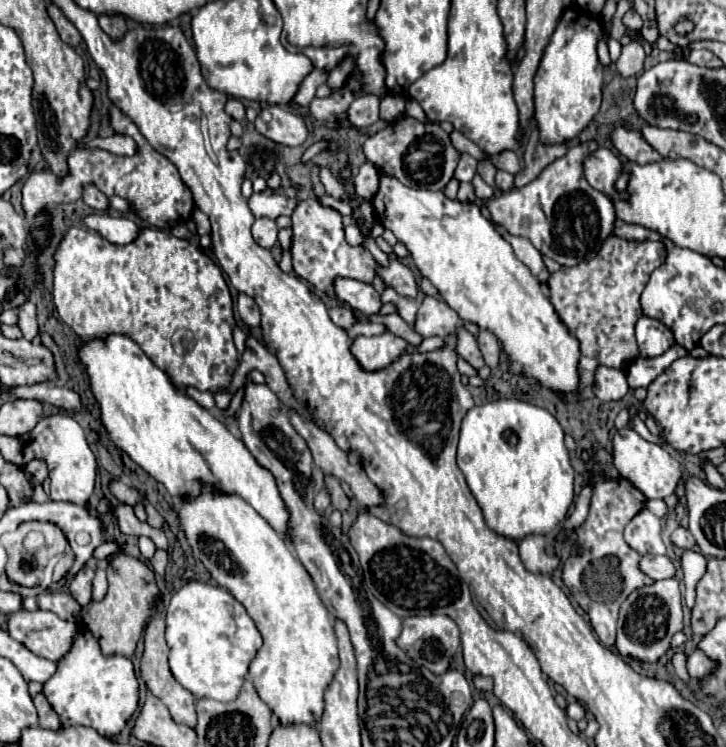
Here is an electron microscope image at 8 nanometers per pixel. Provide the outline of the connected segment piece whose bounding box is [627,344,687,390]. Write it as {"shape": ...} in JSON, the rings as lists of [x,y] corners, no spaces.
{"shape":[[[679,344],[671,346],[667,352],[663,352],[661,356],[655,358],[637,358],[635,362],[629,364],[629,372],[627,372],[627,382],[629,386],[635,390],[639,386],[649,386],[649,382],[653,378],[657,378],[657,374],[661,374],[661,370],[665,370],[673,360],[685,356],[687,350]]]}

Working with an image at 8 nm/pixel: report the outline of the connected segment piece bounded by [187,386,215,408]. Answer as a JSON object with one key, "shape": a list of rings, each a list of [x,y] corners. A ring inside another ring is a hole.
{"shape":[[[193,386],[187,388],[187,396],[191,396],[191,398],[193,398],[199,406],[203,406],[203,408],[209,408],[209,402],[215,402],[215,398],[213,398],[211,392],[199,392],[199,390],[193,388]]]}

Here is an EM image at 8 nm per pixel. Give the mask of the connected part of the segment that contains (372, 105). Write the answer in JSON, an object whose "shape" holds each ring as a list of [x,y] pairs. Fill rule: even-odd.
{"shape":[[[373,94],[357,96],[347,110],[347,118],[355,128],[367,128],[375,124],[379,120],[379,98]]]}

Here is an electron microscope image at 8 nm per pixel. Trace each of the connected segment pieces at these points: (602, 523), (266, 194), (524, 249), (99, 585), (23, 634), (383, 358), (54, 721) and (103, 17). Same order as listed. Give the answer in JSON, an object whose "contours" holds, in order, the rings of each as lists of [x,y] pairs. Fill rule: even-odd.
{"contours":[[[[603,474],[601,480],[587,478],[583,486],[593,488],[589,516],[585,524],[575,530],[577,534],[575,544],[583,548],[583,554],[571,554],[561,564],[561,572],[563,572],[561,578],[563,578],[563,584],[571,590],[573,598],[589,614],[591,626],[599,642],[611,648],[615,644],[615,626],[617,626],[617,612],[621,602],[633,590],[639,588],[639,580],[641,580],[641,586],[653,582],[637,566],[641,556],[633,548],[629,548],[629,544],[623,540],[623,528],[629,524],[633,516],[637,516],[645,508],[647,498],[629,480],[611,478],[607,474]],[[583,586],[585,586],[585,594],[583,594]]],[[[277,188],[277,190],[263,190],[261,194],[253,194],[249,198],[249,208],[255,218],[271,218],[275,220],[277,216],[285,214],[289,216],[297,206],[297,196],[295,188]]],[[[497,228],[501,234],[503,234],[503,238],[513,246],[513,250],[515,250],[515,256],[533,272],[533,276],[541,282],[541,284],[547,284],[549,282],[549,272],[547,272],[547,266],[545,266],[545,262],[543,262],[543,256],[541,256],[541,252],[527,240],[527,238],[513,238],[511,234],[505,234],[505,230],[501,230],[501,228]]],[[[97,570],[95,572],[95,580],[93,580],[93,600],[101,600],[107,592],[107,576],[105,570]]],[[[21,608],[7,618],[7,632],[11,638],[51,662],[57,662],[67,654],[75,630],[75,622],[61,620],[57,614],[45,610],[29,612]]],[[[383,332],[373,338],[365,338],[365,336],[353,338],[351,354],[357,358],[363,370],[377,372],[391,366],[401,354],[405,354],[407,346],[409,346],[407,340],[391,332]]],[[[39,692],[33,696],[33,702],[35,702],[35,708],[37,708],[37,714],[39,714],[39,726],[41,728],[49,728],[49,730],[59,730],[61,728],[61,722],[55,714],[55,710],[49,706],[47,698]]],[[[99,14],[99,26],[113,38],[121,38],[125,32],[127,32],[127,24],[125,24],[125,18],[121,14]]]]}

